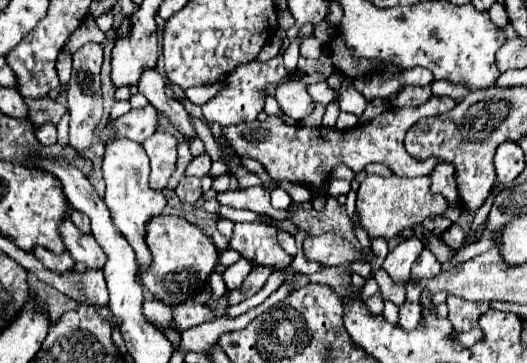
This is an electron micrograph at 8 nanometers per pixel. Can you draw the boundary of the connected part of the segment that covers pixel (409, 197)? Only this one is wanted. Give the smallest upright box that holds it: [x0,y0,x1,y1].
[357,176,447,242]

